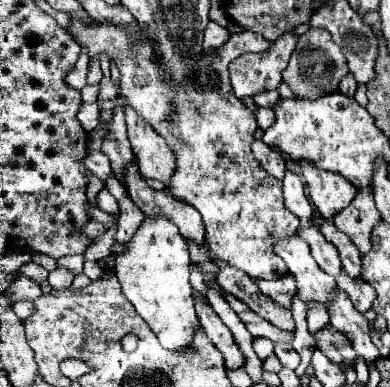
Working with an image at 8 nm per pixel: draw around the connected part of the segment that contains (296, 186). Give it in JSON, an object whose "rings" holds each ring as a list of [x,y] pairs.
{"rings":[[[287,171],[285,173],[285,179],[283,179],[283,197],[285,197],[285,207],[299,217],[299,227],[305,229],[305,227],[311,227],[313,225],[313,207],[305,195],[305,187],[303,187],[303,181],[299,175]]]}

